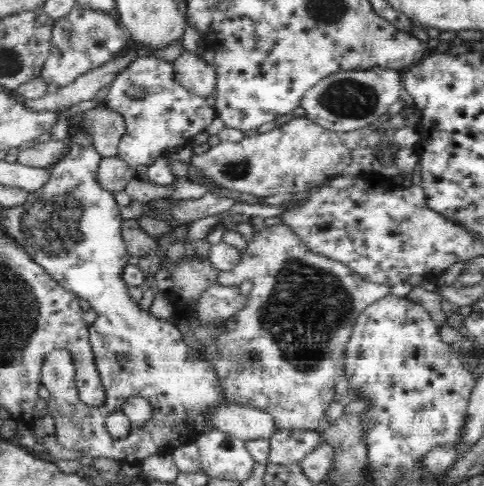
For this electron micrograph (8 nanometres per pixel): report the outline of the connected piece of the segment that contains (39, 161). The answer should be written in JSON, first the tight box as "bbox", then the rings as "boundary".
{"bbox":[17,139,68,167],"boundary":[[[67,139],[38,142],[33,147],[21,149],[17,162],[28,167],[51,167],[67,152],[68,145]]]}

